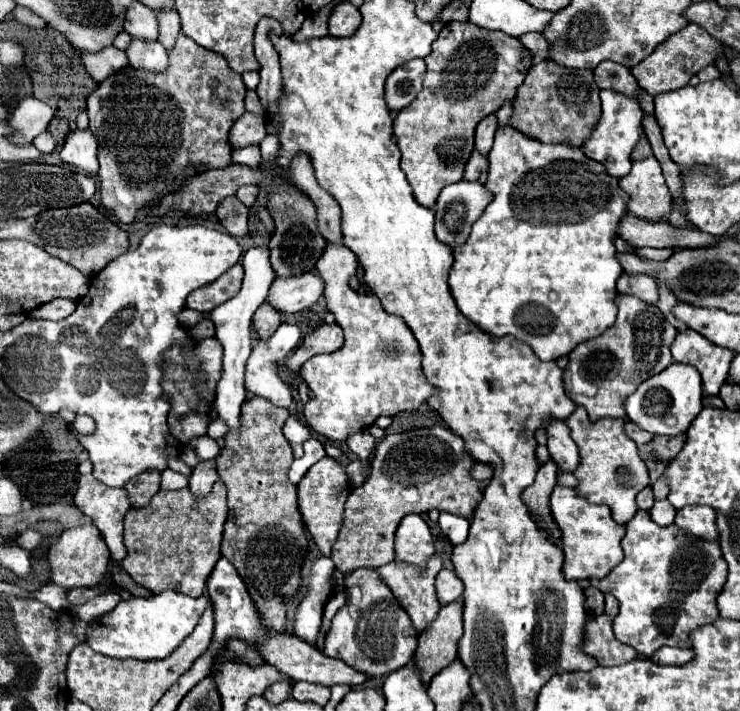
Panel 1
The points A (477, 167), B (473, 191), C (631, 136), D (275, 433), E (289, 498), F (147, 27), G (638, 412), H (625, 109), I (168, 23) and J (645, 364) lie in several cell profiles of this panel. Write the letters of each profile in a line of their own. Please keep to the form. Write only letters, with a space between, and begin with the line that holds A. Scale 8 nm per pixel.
A
B
C H
D E
F
G
I
J

